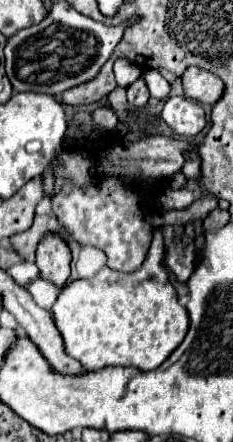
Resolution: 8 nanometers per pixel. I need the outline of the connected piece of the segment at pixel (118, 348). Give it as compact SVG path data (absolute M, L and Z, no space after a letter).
M162 226L156 229L148 256L136 272L124 274L102 268L88 280L74 280L64 286L52 306L66 354L76 358L86 370L94 372L108 366L154 370L182 344L188 332L188 312L178 304L168 272L162 268L165 256Z

